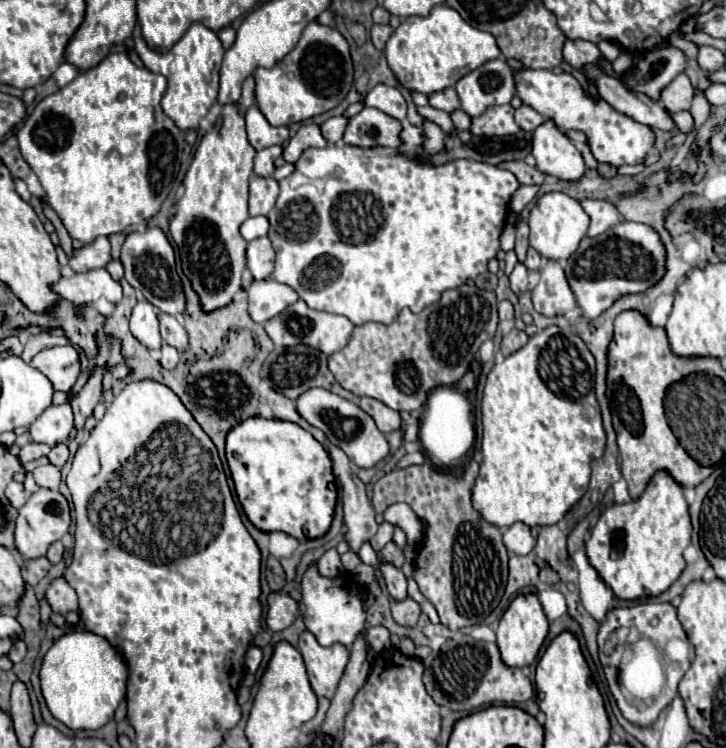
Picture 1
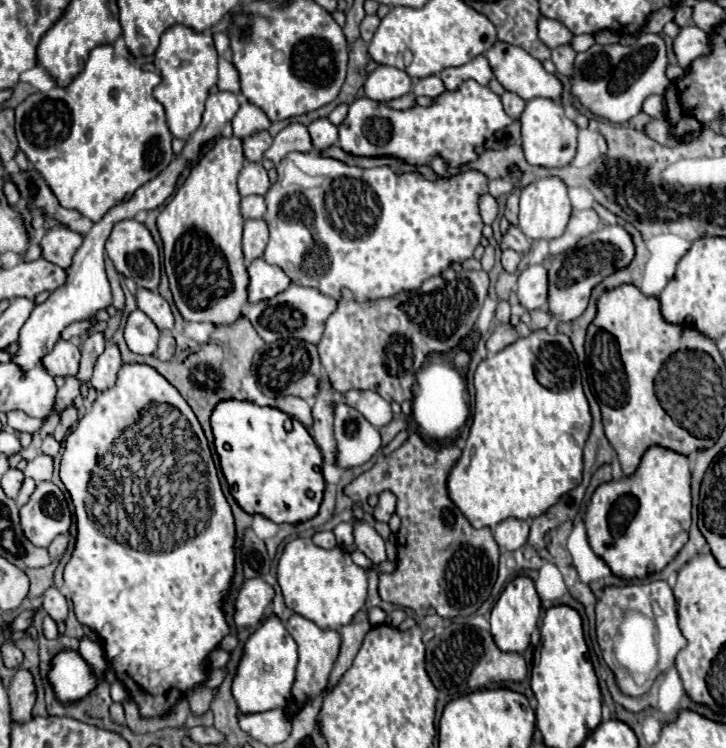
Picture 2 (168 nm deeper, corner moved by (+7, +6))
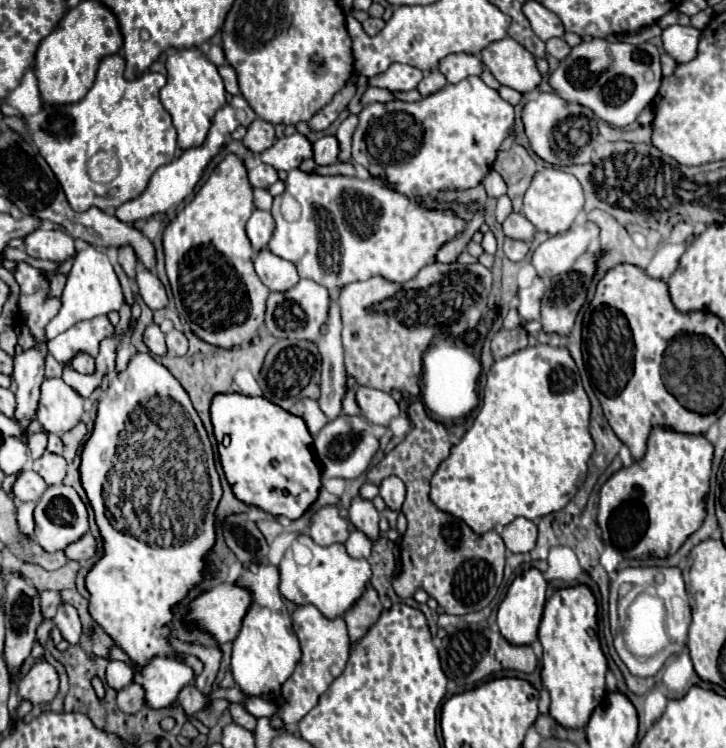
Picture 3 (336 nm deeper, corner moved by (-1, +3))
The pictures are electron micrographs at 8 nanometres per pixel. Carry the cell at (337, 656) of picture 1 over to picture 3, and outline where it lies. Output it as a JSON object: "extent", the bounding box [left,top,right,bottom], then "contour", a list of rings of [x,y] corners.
{"extent":[280,606,350,732],"contour":[[[300,606],[292,614],[292,626],[294,632],[300,640],[302,648],[302,658],[294,670],[294,674],[286,680],[282,688],[282,698],[280,698],[280,718],[282,718],[282,732],[296,732],[300,718],[312,710],[324,690],[342,674],[348,654],[350,654],[350,640],[346,632],[346,624],[342,618],[328,620],[324,618],[314,606]]]}

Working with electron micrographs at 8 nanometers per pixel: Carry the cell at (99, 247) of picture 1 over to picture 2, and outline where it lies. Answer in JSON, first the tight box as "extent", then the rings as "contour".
{"extent":[40,225,82,269],"contour":[[[52,225],[40,239],[42,257],[64,269],[72,261],[72,255],[78,251],[80,239],[82,239],[80,233],[70,231],[64,225]]]}

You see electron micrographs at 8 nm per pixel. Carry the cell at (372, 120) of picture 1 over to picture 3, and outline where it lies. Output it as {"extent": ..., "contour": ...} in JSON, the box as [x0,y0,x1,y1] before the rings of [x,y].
{"extent":[352,76,516,198],"contour":[[[468,76],[458,84],[448,84],[442,90],[426,96],[422,102],[388,102],[366,104],[360,112],[360,124],[352,136],[352,158],[362,164],[372,176],[386,178],[386,182],[408,198],[426,196],[434,190],[456,188],[466,190],[482,182],[490,172],[496,152],[504,138],[516,128],[514,108],[500,98],[500,94],[488,88],[478,76]]]}

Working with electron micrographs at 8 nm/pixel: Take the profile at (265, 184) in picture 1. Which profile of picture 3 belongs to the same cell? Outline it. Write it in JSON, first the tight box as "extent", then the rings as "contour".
{"extent":[248,164,278,188],"contour":[[[258,164],[256,168],[252,168],[248,172],[248,180],[250,180],[250,184],[254,188],[268,188],[268,186],[272,186],[278,180],[278,174],[276,174],[276,170],[272,166]]]}

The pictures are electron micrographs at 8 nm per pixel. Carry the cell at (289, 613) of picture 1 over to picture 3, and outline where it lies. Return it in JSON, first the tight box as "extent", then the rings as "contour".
{"extent":[186,582,252,644],"contour":[[[226,582],[198,596],[190,604],[186,620],[196,622],[202,630],[210,632],[220,644],[224,644],[232,642],[240,632],[248,606],[252,606],[252,594],[248,594],[244,586],[236,586],[236,582]]]}

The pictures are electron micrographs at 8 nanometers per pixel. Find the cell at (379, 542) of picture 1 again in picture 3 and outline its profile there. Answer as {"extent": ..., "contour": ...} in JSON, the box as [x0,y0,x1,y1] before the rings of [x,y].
{"extent":[380,476,406,512],"contour":[[[390,476],[390,478],[386,478],[380,484],[380,496],[382,496],[382,500],[386,502],[386,506],[390,510],[400,512],[400,508],[404,504],[404,498],[406,498],[406,488],[404,488],[404,484],[402,484],[400,478]]]}

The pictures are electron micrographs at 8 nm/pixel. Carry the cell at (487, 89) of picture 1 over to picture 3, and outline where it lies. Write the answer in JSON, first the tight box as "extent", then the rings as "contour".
{"extent":[440,54,484,84],"contour":[[[450,54],[444,60],[440,60],[440,72],[446,76],[450,84],[458,84],[468,76],[480,76],[484,72],[484,64],[480,56]]]}

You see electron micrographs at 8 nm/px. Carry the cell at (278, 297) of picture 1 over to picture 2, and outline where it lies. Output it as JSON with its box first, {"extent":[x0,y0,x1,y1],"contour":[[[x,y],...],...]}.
{"extent":[248,257,290,303],"contour":[[[262,257],[254,259],[248,265],[248,273],[250,273],[248,299],[252,303],[262,299],[272,299],[272,295],[278,295],[290,285],[290,277],[280,267],[266,263]]]}

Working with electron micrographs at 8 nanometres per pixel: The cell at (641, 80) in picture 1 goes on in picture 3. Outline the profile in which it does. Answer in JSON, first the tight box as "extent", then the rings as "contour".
{"extent":[550,38,660,128],"contour":[[[592,38],[572,48],[570,56],[550,74],[550,86],[566,102],[590,108],[600,120],[614,128],[626,128],[636,122],[638,114],[648,104],[652,104],[656,90],[660,90],[660,78],[660,50],[652,42],[634,46],[626,42],[610,44],[602,38]]]}

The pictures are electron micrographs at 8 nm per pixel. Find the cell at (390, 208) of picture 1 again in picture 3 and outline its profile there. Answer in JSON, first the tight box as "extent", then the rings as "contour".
{"extent":[268,168,468,292],"contour":[[[294,168],[288,172],[286,192],[298,200],[300,216],[292,222],[280,216],[280,196],[274,198],[276,230],[268,250],[292,262],[300,278],[320,282],[330,292],[374,276],[388,278],[388,282],[408,282],[424,266],[436,262],[436,252],[444,242],[458,238],[468,226],[454,210],[424,208],[418,200],[410,200],[374,176],[360,180],[340,174],[308,174]]]}

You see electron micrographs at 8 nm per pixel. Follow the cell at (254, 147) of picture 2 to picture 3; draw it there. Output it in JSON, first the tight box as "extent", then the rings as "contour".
{"extent":[244,120,276,154],"contour":[[[254,120],[248,126],[248,134],[244,136],[244,146],[254,152],[254,154],[262,154],[264,150],[268,150],[274,144],[276,136],[274,136],[274,126],[266,120]]]}

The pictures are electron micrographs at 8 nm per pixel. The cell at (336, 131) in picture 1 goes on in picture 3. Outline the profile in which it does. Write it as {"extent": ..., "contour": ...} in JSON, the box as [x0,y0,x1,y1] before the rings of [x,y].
{"extent":[314,136,340,166],"contour":[[[322,136],[314,142],[314,160],[318,166],[334,164],[338,160],[338,152],[340,152],[340,144],[336,136]]]}

